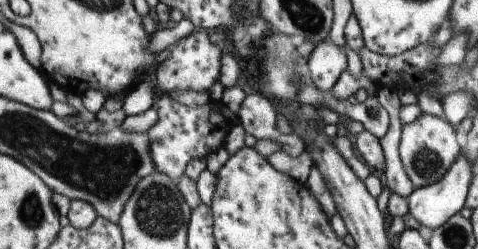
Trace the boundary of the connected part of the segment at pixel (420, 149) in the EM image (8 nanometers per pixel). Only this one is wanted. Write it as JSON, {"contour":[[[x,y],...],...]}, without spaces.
{"contour":[[[421,113],[410,123],[402,125],[398,140],[398,155],[413,188],[433,184],[448,171],[449,165],[457,158],[461,147],[461,138],[447,121]]]}

